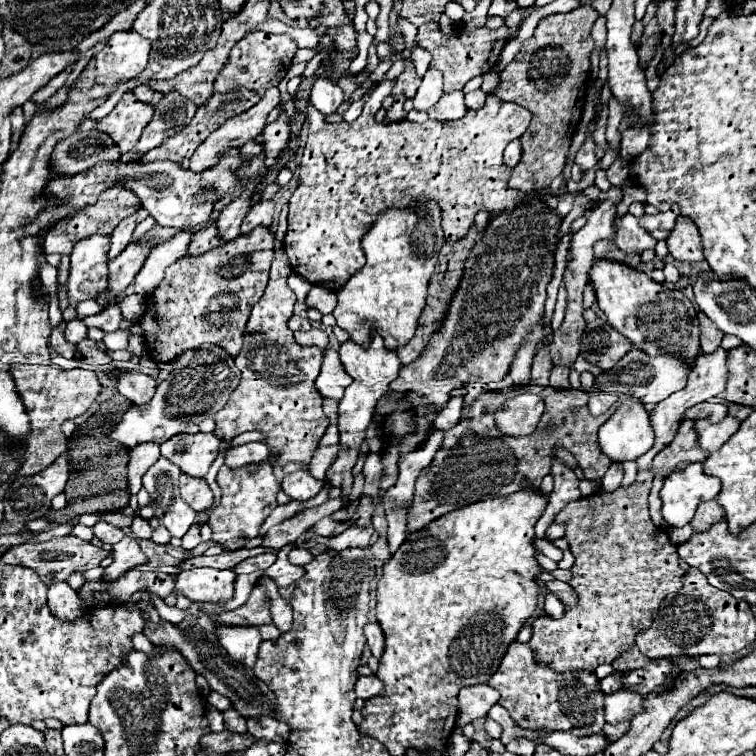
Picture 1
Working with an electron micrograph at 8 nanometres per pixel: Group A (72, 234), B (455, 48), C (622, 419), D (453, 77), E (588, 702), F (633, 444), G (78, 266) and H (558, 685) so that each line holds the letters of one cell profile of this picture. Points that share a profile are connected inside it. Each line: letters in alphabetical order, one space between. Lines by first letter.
A
B D
C F
E H
G

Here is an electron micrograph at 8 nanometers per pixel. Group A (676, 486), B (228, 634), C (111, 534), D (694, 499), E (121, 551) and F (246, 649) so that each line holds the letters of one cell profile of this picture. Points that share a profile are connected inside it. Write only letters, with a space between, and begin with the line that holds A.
A D
B F
C
E

